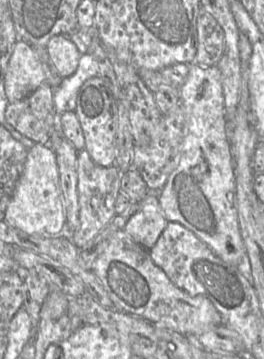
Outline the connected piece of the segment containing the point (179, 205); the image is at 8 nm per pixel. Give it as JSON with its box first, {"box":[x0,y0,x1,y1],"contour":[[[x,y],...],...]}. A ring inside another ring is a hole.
{"box":[157,64,246,268],"contour":[[[189,64],[186,80],[179,89],[181,107],[185,115],[185,135],[180,147],[180,160],[157,193],[162,212],[168,222],[179,223],[191,230],[215,255],[236,268],[246,257],[236,204],[236,180],[227,134],[227,117],[220,70],[216,66]]]}

